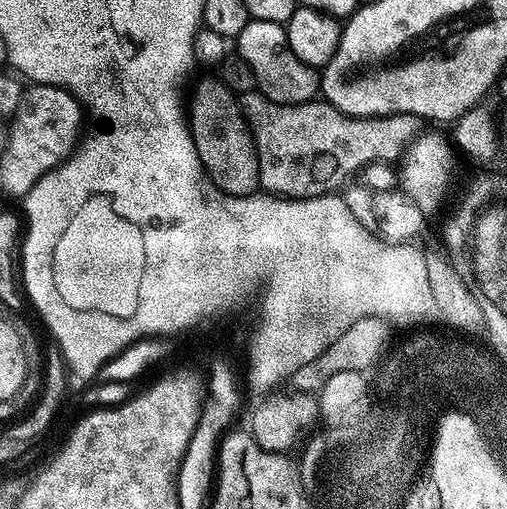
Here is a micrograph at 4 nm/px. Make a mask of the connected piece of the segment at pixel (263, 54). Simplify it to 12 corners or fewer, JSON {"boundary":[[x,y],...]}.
{"boundary":[[249,18],[235,36],[270,101],[313,102],[317,68],[303,63],[281,24]]}

